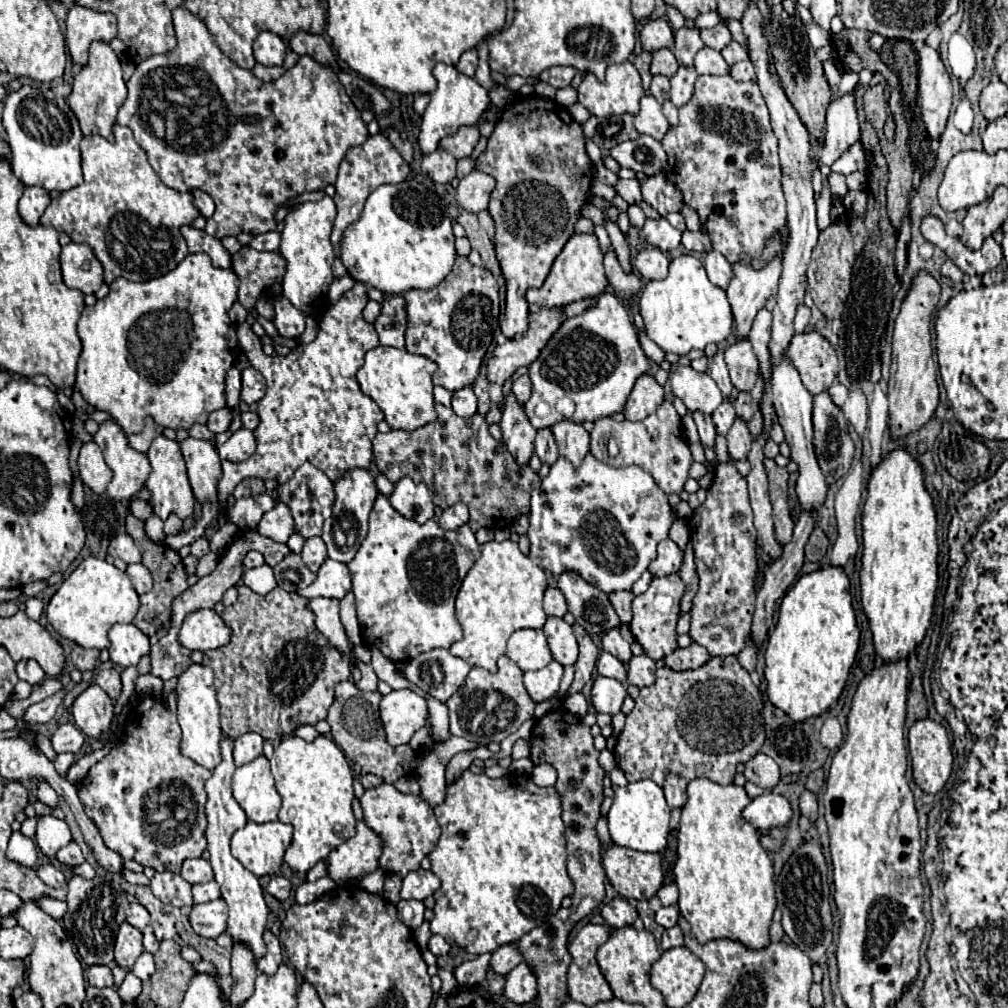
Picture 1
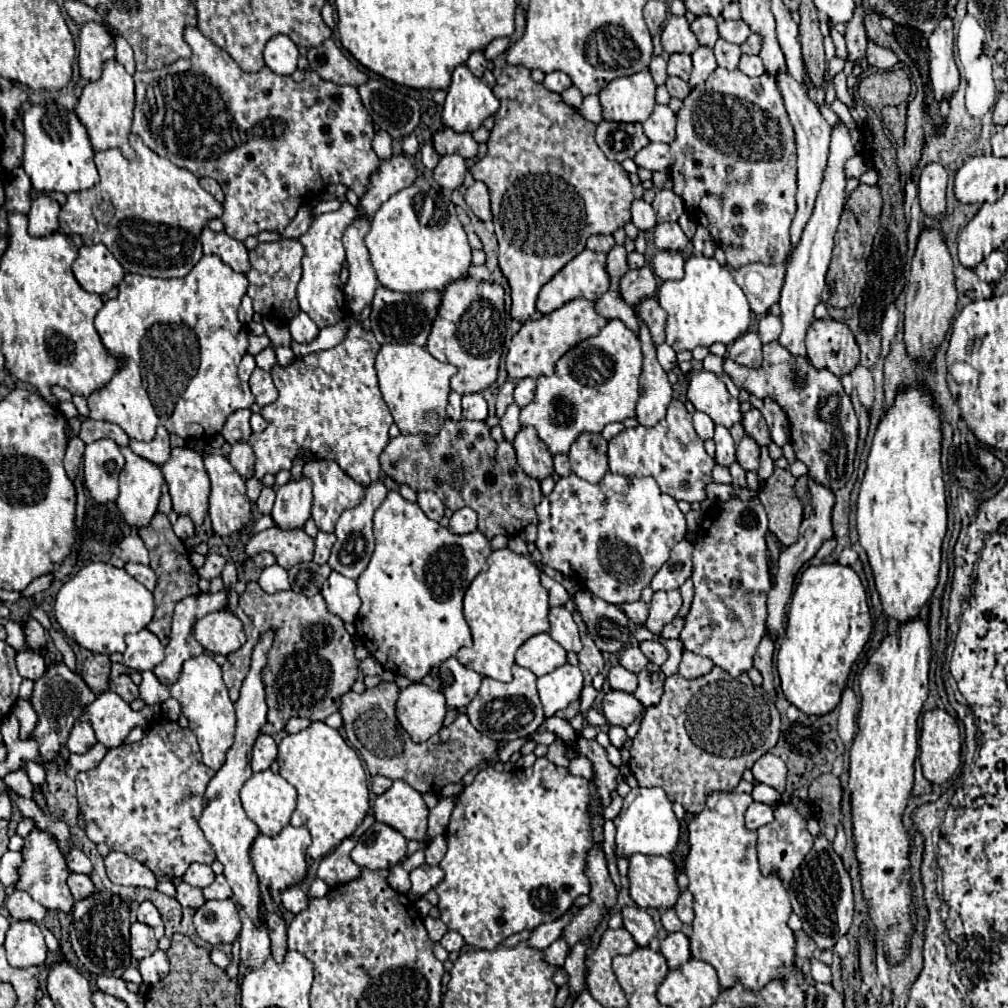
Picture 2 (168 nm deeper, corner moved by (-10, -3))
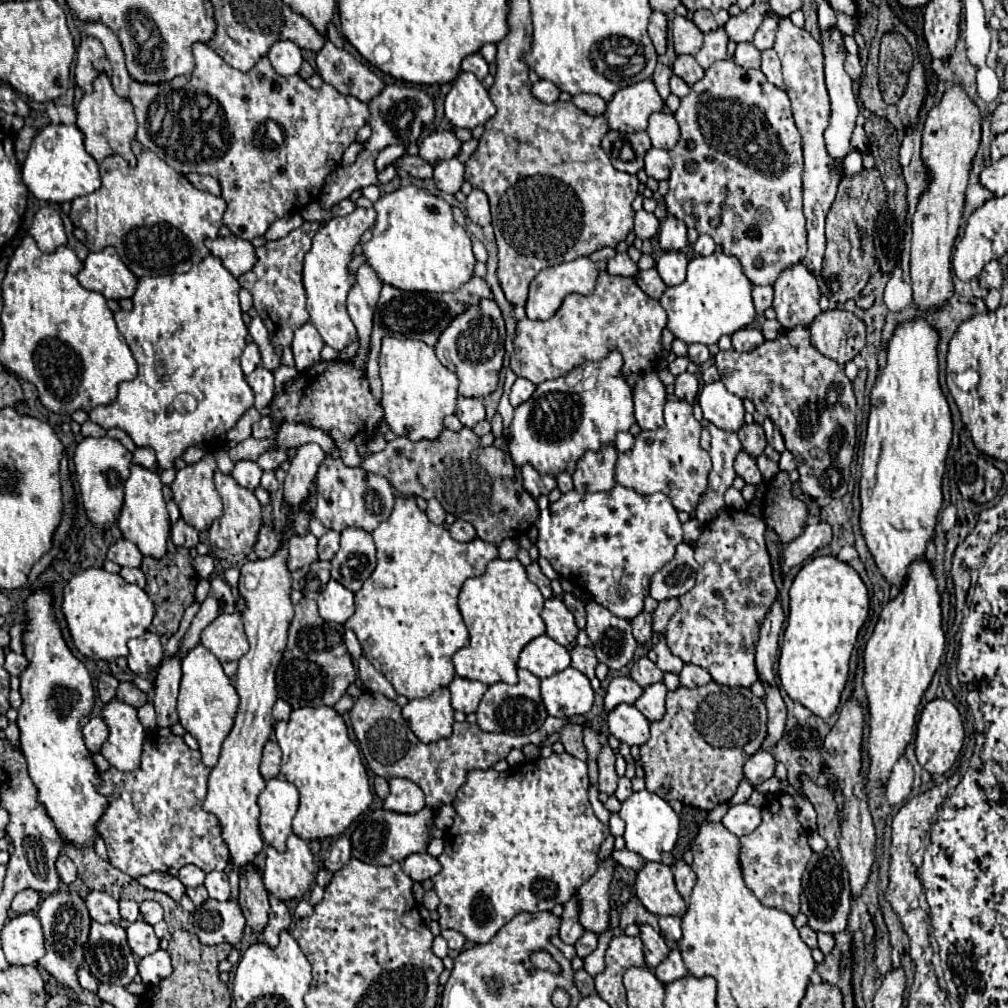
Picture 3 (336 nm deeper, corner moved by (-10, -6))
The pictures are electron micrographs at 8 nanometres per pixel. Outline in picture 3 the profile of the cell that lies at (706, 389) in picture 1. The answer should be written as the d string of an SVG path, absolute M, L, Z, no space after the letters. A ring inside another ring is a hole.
M722 382L706 384L698 396L698 402L704 418L726 432L738 432L744 424L742 400L736 394L728 392Z

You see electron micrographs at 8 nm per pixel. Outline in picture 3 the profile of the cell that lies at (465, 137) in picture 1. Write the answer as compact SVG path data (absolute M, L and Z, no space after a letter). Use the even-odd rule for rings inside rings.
M432 132L426 136L418 148L418 156L432 166L438 162L444 162L448 158L454 158L460 150L460 140L454 136L454 132Z

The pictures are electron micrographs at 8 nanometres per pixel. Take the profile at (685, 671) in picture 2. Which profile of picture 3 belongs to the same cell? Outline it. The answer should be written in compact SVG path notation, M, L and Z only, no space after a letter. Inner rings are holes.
M686 664L684 670L680 672L680 682L682 682L682 686L686 686L686 688L704 686L704 684L708 684L710 680L712 680L710 674L708 674L704 668L694 666L694 664Z

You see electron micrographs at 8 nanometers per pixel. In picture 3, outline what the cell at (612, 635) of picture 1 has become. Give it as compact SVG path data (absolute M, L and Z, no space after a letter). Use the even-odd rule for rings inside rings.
M640 658L638 662L632 664L630 676L632 676L642 688L648 688L648 686L652 686L652 684L656 684L656 682L662 682L664 672L662 672L650 658Z

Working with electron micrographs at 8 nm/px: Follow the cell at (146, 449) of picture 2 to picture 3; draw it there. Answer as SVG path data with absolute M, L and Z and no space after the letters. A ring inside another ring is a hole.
M136 448L132 462L138 464L138 466L144 466L148 470L156 470L158 468L156 466L156 454L150 448Z

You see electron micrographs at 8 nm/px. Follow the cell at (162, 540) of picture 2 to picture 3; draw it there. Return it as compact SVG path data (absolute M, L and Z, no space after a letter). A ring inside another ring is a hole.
M178 548L176 554L168 554L162 560L142 558L142 566L140 568L146 574L144 592L154 602L154 608L156 608L154 620L148 626L148 630L158 634L158 636L176 634L184 610L194 602L194 590L196 590L196 584L198 584L198 574L194 570L194 564L192 564L192 558L188 554L188 548Z

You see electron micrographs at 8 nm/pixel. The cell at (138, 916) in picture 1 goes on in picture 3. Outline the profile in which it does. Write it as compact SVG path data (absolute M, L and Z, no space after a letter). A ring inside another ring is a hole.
M144 900L144 902L140 904L140 914L142 914L142 918L144 918L148 924L156 924L156 922L160 922L160 920L164 918L162 906L160 906L158 902L154 902L154 900Z

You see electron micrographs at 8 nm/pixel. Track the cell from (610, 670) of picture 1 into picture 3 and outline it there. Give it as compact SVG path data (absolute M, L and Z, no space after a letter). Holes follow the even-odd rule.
M618 676L610 682L604 696L604 710L612 712L618 704L634 704L642 696L642 688L630 676Z

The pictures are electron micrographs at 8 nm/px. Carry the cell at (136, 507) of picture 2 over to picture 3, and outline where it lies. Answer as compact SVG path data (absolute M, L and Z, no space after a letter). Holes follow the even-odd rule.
M142 466L130 468L130 478L126 482L126 498L124 508L118 518L118 528L126 540L136 544L136 548L142 552L142 556L150 558L164 558L168 552L168 536L170 536L170 518L166 510L166 502L162 496L162 482L160 476L154 470L144 470Z

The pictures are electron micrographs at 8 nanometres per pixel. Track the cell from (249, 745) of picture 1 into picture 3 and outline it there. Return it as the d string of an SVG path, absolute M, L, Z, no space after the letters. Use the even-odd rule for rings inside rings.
M272 740L266 742L264 746L264 754L262 754L262 764L260 764L260 774L270 780L274 776L278 776L278 770L280 770L280 760L282 760L282 752L280 752L280 746Z

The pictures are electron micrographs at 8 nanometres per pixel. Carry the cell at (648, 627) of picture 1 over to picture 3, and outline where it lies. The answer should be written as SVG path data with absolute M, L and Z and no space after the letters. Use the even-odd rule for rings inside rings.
M670 598L670 600L664 600L664 602L660 602L660 604L658 604L658 608L656 608L656 612L654 612L652 630L662 634L662 632L666 630L666 626L668 626L668 622L670 622L672 614L678 610L678 606L680 606L680 602L678 602L676 598Z

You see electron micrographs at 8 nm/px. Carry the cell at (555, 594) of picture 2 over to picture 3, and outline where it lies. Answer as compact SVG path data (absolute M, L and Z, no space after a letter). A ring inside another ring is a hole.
M532 562L530 566L526 566L526 574L528 574L528 578L530 578L538 588L540 588L540 592L542 592L542 596L544 596L544 598L552 598L550 580L542 574L542 570L540 570L538 562Z

